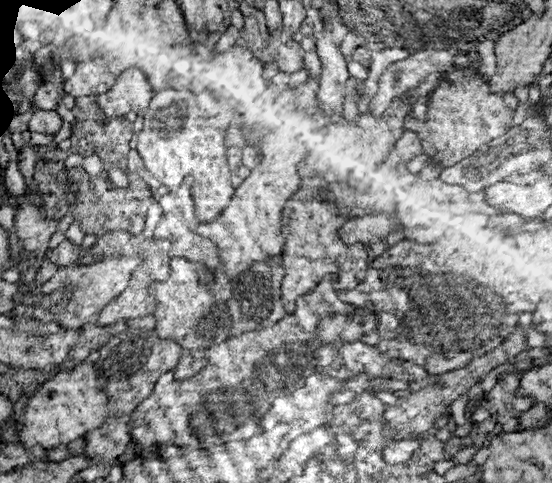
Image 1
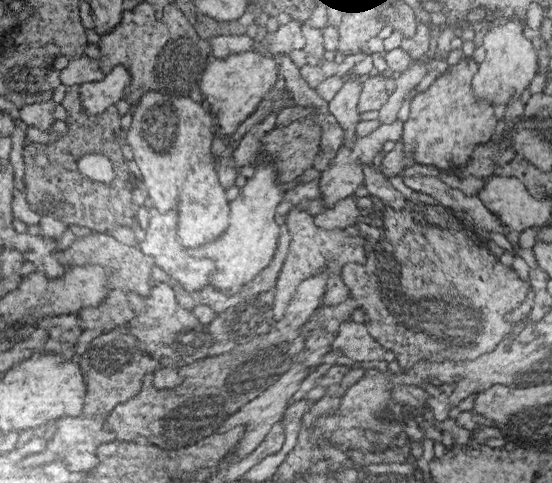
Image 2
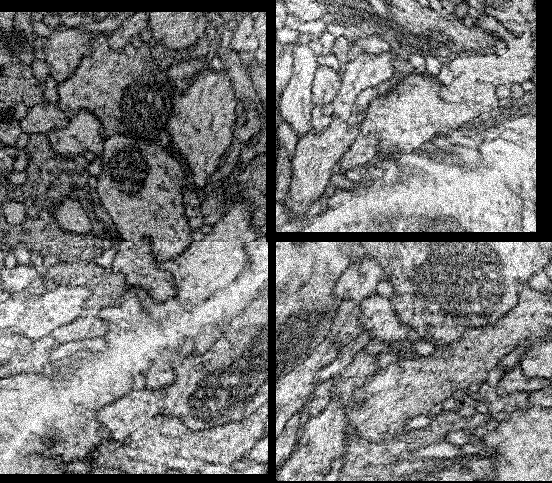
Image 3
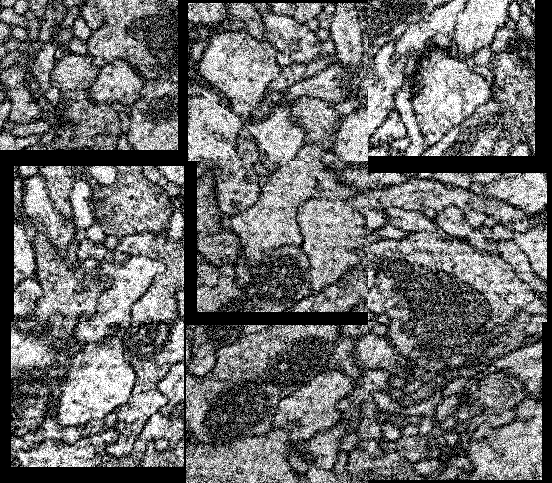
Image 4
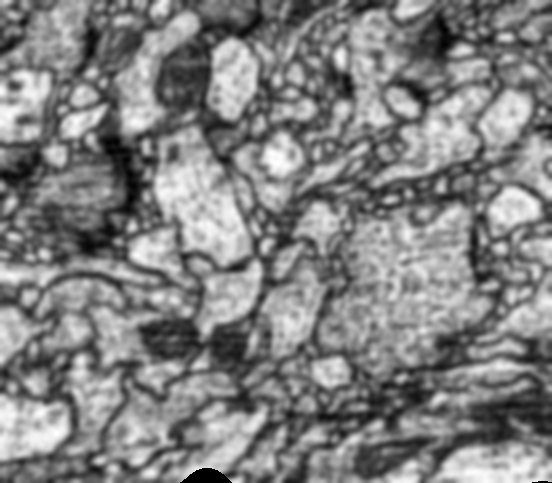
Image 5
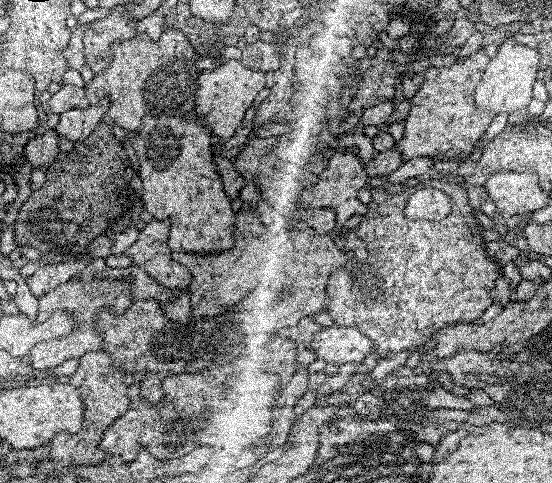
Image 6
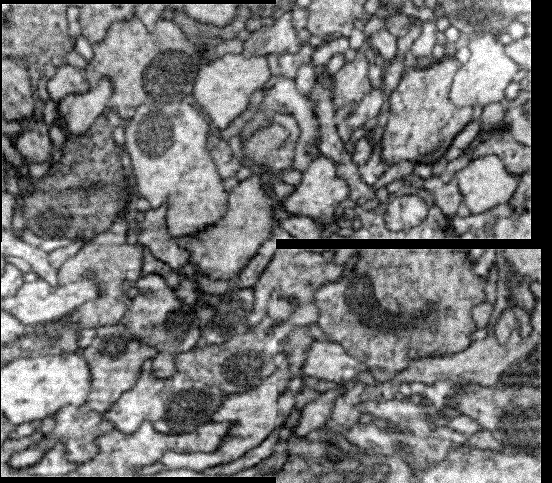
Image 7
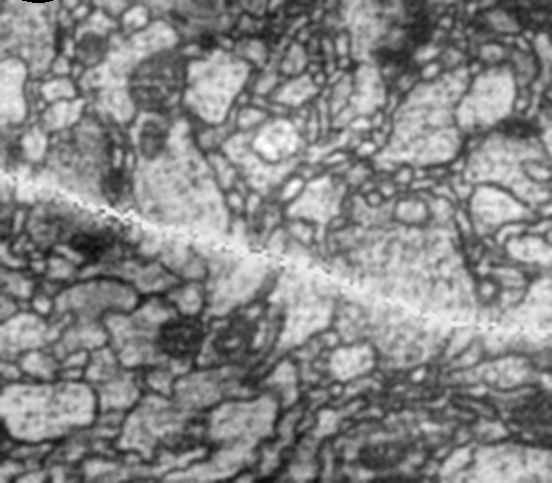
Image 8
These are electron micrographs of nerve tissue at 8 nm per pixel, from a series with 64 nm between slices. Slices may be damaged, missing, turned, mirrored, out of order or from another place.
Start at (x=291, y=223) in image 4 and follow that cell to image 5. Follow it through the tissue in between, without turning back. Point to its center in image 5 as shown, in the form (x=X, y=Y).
(x=229, y=297)

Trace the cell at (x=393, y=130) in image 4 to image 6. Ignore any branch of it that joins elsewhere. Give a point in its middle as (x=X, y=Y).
(x=390, y=162)

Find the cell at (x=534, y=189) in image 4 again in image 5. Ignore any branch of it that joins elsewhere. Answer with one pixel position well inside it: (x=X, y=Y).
(x=512, y=207)

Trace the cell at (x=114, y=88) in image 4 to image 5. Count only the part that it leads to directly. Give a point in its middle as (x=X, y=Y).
(x=74, y=127)

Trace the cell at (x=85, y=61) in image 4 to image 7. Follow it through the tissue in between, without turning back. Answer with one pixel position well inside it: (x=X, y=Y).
(x=68, y=79)

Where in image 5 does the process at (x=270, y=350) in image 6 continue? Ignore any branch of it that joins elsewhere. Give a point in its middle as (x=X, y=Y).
(x=275, y=389)

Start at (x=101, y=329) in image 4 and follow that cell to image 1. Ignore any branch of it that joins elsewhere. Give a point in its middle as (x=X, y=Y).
(x=18, y=346)

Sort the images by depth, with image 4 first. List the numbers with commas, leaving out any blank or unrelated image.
4, 1, 3, 2, 7, 6, 8, 5

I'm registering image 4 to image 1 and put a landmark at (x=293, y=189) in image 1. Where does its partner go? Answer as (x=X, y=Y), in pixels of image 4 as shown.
(x=313, y=191)

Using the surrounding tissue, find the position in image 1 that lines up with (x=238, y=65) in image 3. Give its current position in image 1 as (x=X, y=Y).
(x=264, y=47)

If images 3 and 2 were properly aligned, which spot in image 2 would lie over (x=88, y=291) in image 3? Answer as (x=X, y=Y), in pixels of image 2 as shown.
(x=120, y=268)

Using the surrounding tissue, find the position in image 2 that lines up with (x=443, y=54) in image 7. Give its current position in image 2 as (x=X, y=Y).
(x=460, y=59)

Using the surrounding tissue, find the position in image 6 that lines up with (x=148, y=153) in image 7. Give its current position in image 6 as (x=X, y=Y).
(x=155, y=162)

